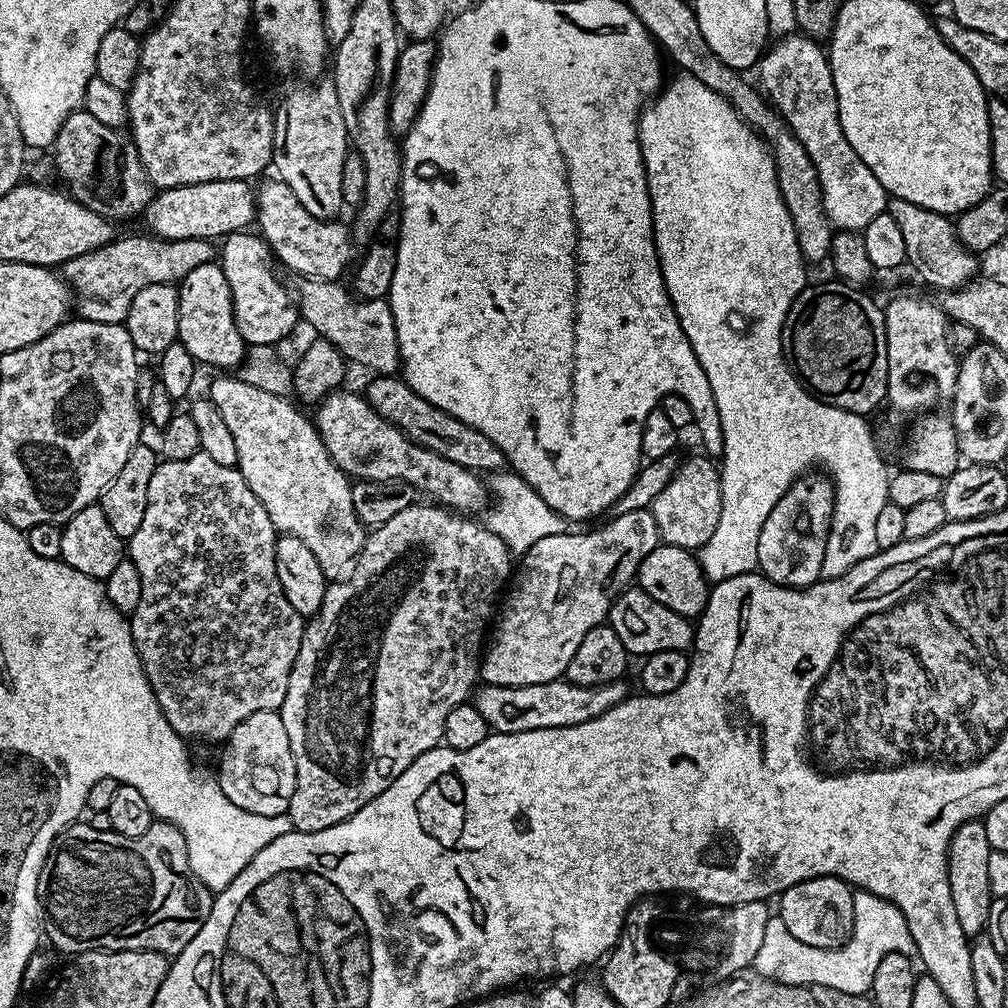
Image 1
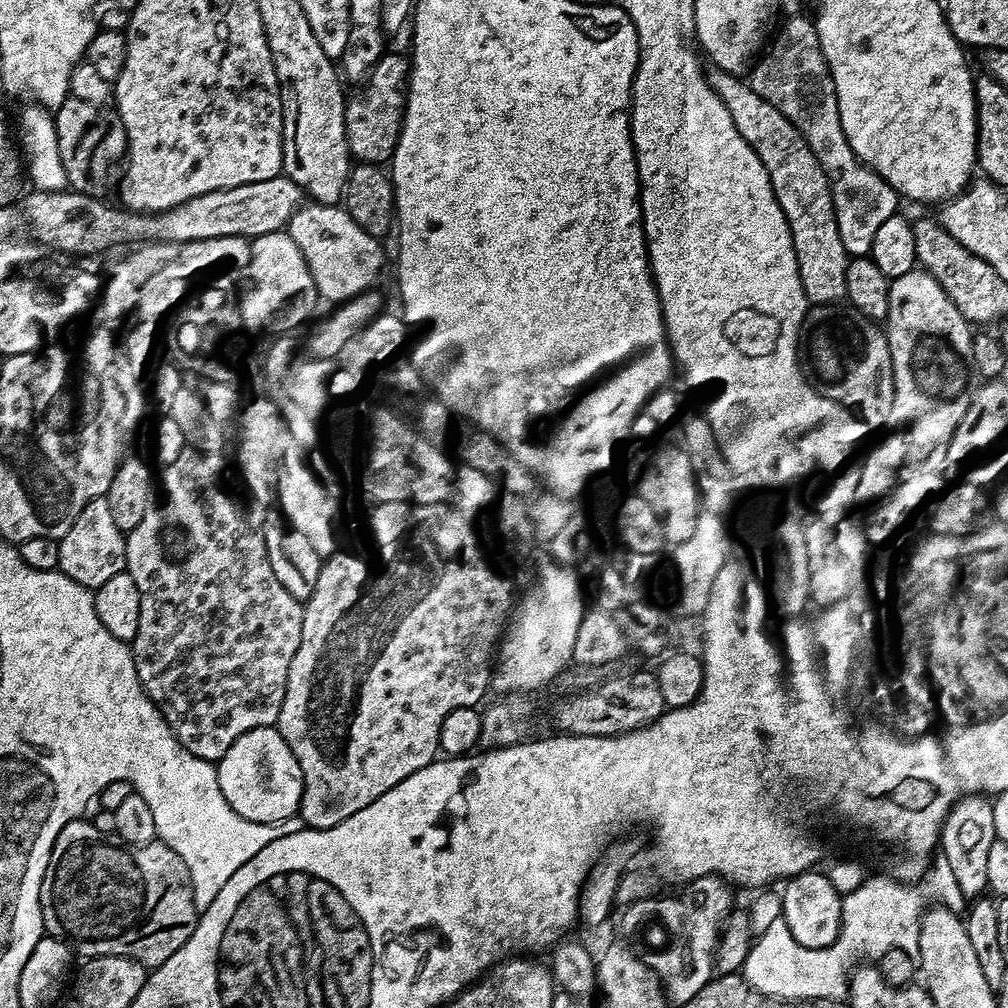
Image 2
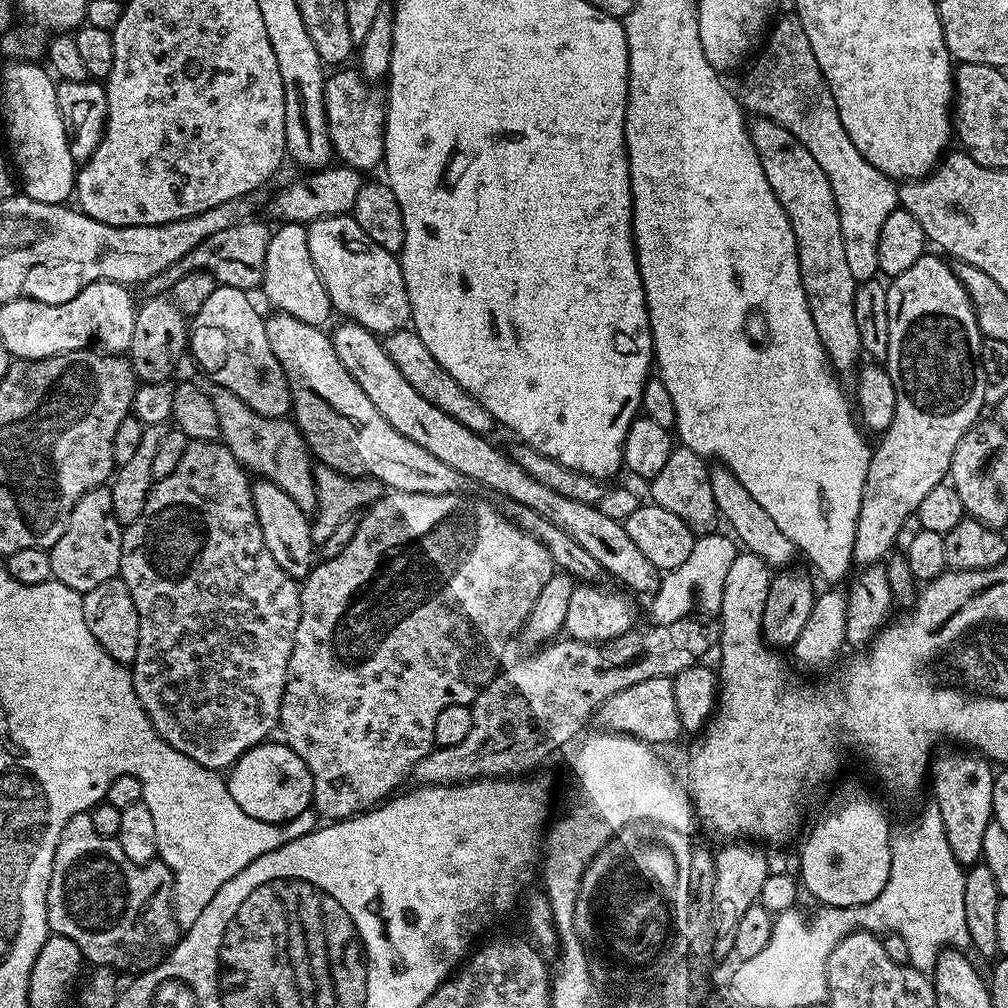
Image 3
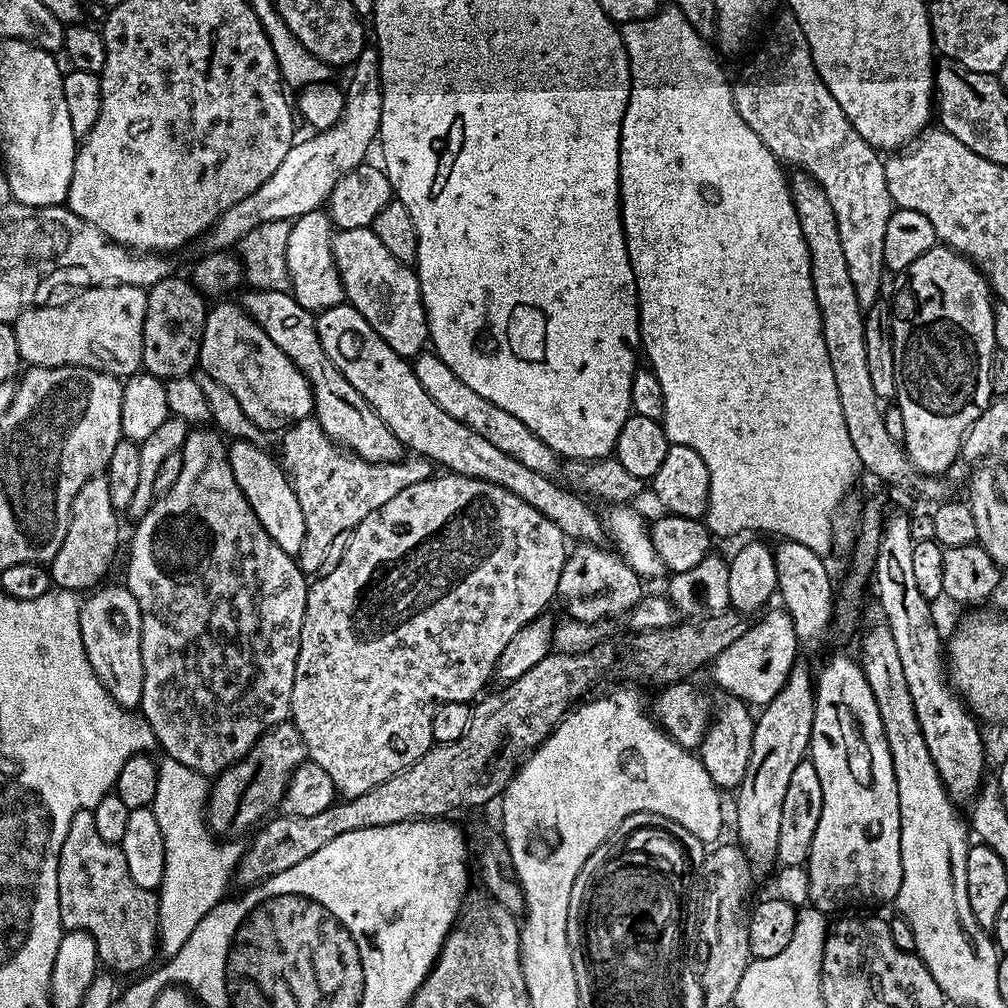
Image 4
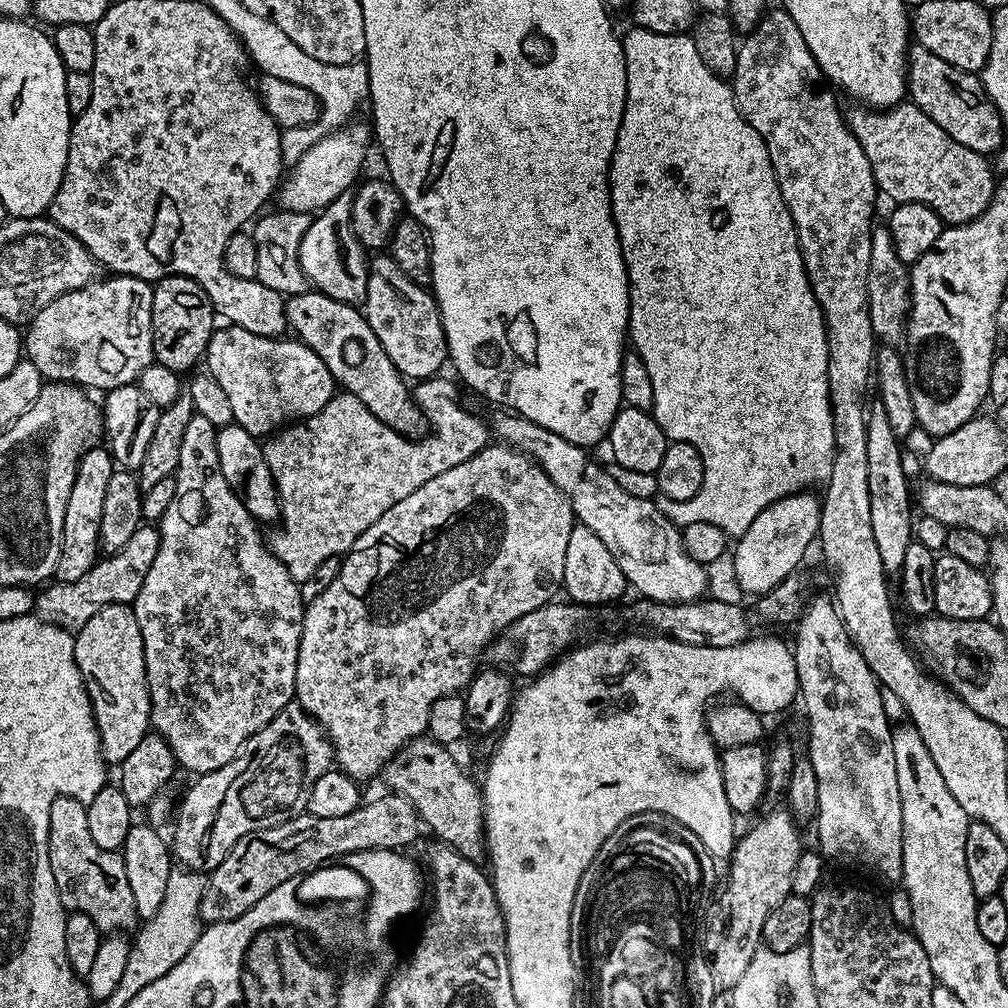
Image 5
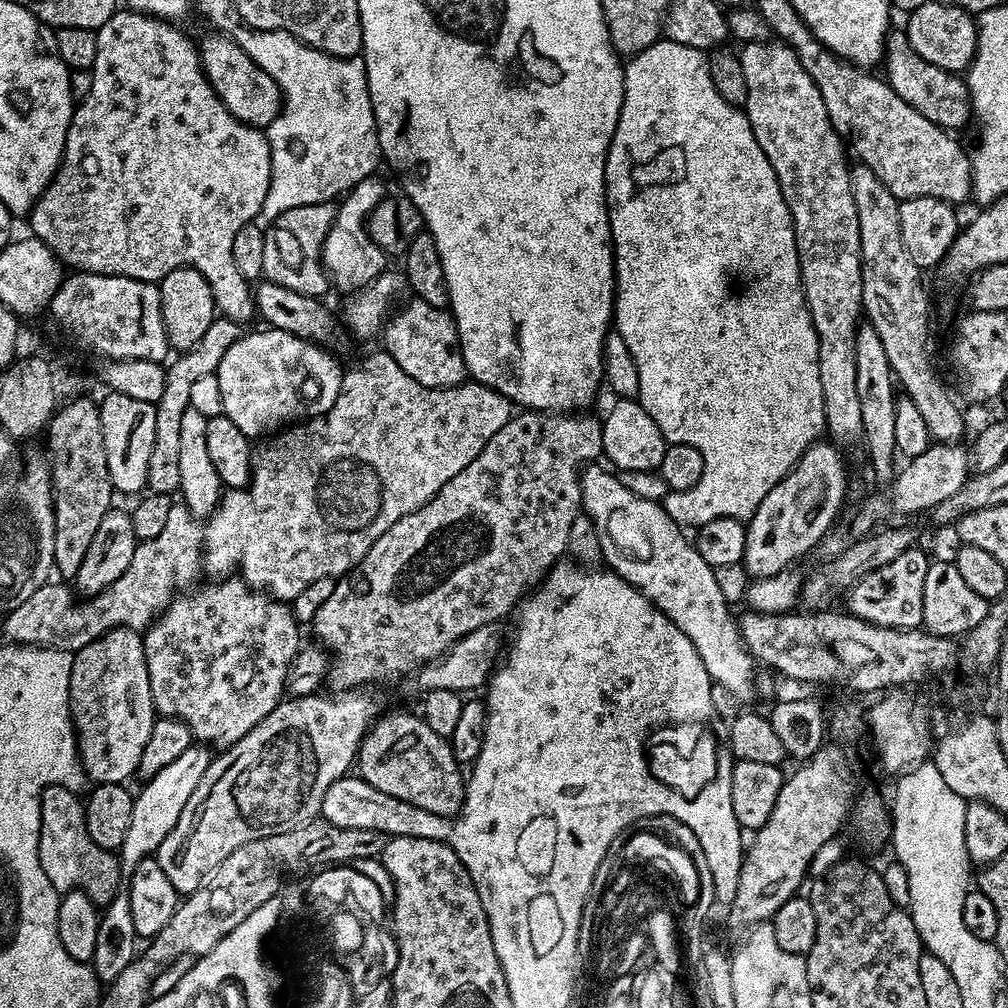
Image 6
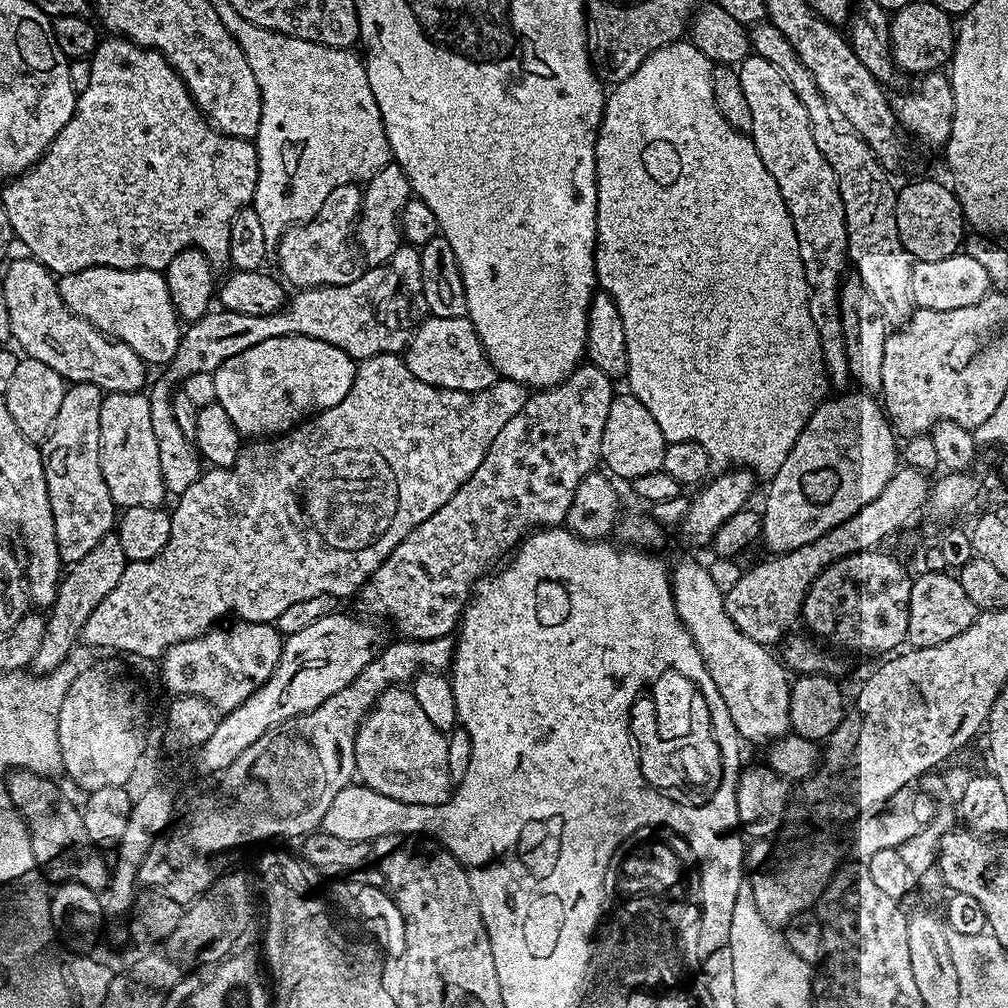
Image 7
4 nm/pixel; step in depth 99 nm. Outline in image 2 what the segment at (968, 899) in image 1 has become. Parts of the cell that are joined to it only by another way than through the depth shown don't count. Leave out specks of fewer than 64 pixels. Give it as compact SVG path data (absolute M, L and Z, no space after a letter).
M969 794L952 803L940 827L938 852L946 858L954 874L954 882L958 882L958 890L964 897L979 897L987 889L986 861L990 846L996 840L994 810L992 800L987 795Z

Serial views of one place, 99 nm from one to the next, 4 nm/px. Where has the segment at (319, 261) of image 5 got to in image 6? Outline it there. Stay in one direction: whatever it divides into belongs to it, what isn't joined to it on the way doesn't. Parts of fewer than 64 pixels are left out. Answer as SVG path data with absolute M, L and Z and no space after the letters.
M373 174L362 178L358 186L354 186L339 201L336 217L324 239L324 271L328 273L331 283L336 284L344 294L359 292L370 282L374 282L385 271L386 253L372 242L368 233L368 215L382 202L386 195L384 184L379 180L379 175Z

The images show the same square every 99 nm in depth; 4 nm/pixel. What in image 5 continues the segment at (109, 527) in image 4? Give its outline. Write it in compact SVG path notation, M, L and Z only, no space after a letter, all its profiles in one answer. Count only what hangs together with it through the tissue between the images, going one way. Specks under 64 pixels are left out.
M93 446L80 458L80 468L76 471L74 486L70 490L70 502L66 502L66 522L62 530L60 557L56 563L55 579L61 584L78 582L98 559L99 522L102 519L102 502L105 501L106 486L114 471L112 453L104 446Z

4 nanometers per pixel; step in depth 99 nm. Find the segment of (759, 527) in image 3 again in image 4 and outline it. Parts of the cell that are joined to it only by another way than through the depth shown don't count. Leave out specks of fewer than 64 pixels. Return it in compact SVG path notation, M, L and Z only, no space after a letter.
M781 539L780 545L775 545L774 555L776 558L776 587L778 596L781 596L782 607L788 613L788 617L794 622L794 630L796 631L797 641L818 640L824 631L830 628L832 624L832 606L834 603L834 580L828 577L828 568L825 557L814 553L809 547L802 545L801 542L796 542L787 539Z

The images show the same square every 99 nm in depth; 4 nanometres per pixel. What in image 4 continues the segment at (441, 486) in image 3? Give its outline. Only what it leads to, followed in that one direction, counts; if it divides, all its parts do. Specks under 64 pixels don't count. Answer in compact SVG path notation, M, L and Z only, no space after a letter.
M259 290L245 291L242 307L252 320L298 366L309 386L312 388L312 411L314 419L322 426L322 430L334 443L341 448L348 449L355 456L361 456L366 462L394 462L405 455L406 449L403 444L394 438L394 434L378 418L378 414L346 382L346 378L326 358L326 350L322 350L322 342L318 338L316 329L316 316L306 311L288 292L262 292Z

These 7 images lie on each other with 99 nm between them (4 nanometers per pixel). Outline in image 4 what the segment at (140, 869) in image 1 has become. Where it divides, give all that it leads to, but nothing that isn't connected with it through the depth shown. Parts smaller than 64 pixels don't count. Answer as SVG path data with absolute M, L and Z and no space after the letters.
M81 810L74 814L70 830L66 830L66 842L58 858L58 906L60 920L67 930L82 930L94 938L98 958L105 969L113 973L136 972L139 968L147 969L152 958L158 954L160 938L160 898L153 889L138 886L126 870L126 858L120 845L107 844L98 838L94 830L94 818L91 811Z

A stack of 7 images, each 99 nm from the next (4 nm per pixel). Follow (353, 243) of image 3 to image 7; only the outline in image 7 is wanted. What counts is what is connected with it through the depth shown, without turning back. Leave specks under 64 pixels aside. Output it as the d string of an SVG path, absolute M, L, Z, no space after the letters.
M421 315L408 333L398 352L400 361L426 386L434 386L451 392L469 392L489 383L490 371L483 363L468 321L460 316Z

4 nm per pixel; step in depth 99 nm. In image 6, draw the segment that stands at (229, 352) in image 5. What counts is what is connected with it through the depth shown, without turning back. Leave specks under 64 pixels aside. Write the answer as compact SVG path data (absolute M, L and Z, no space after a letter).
M271 326L265 327L263 330L265 332L252 332L249 336L248 333L241 335L240 339L234 342L234 346L230 346L230 350L226 350L226 354L222 354L222 362L218 362L215 371L218 378L218 387L222 390L223 415L228 416L230 422L234 422L234 426L238 426L238 430L242 430L242 434L246 434L249 438L267 438L297 422L320 416L326 410L330 410L330 406L334 406L334 398L338 398L340 377L342 375L342 367L340 368L339 362L324 349L327 347L310 340L304 340L301 336L295 336Z

